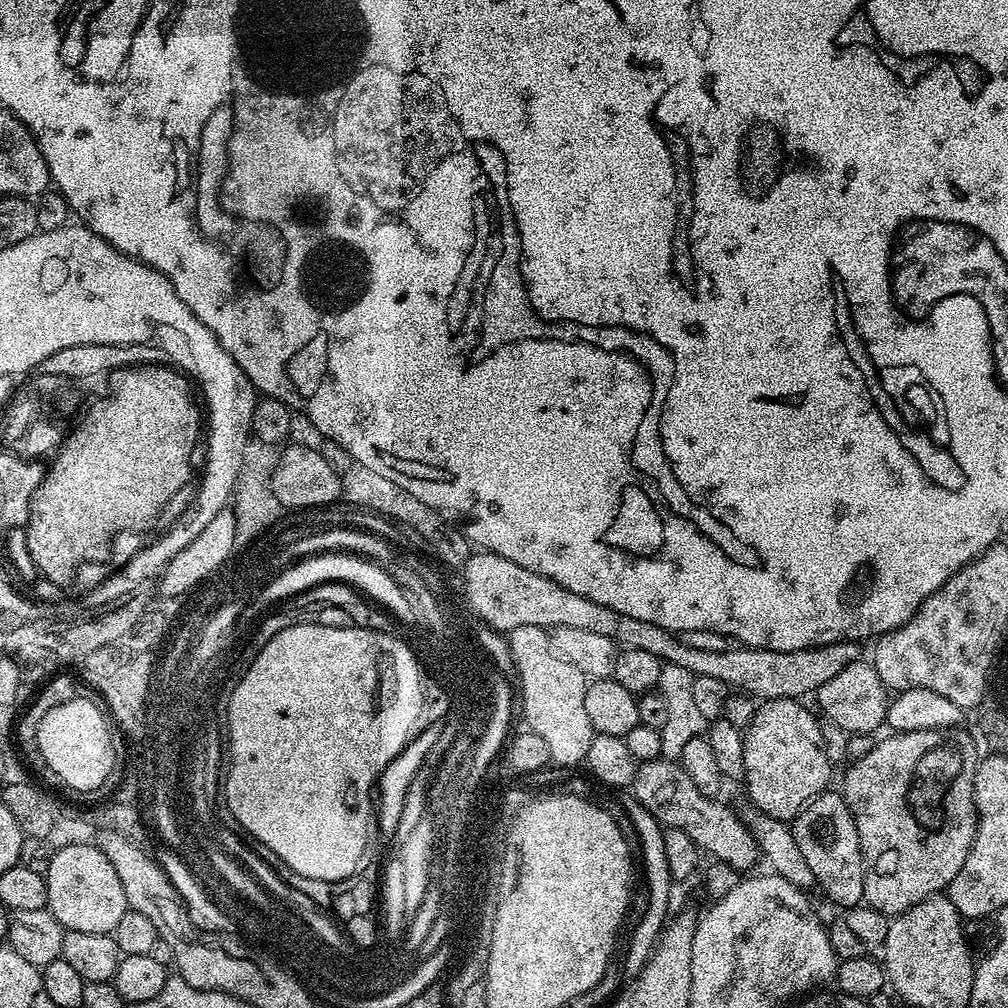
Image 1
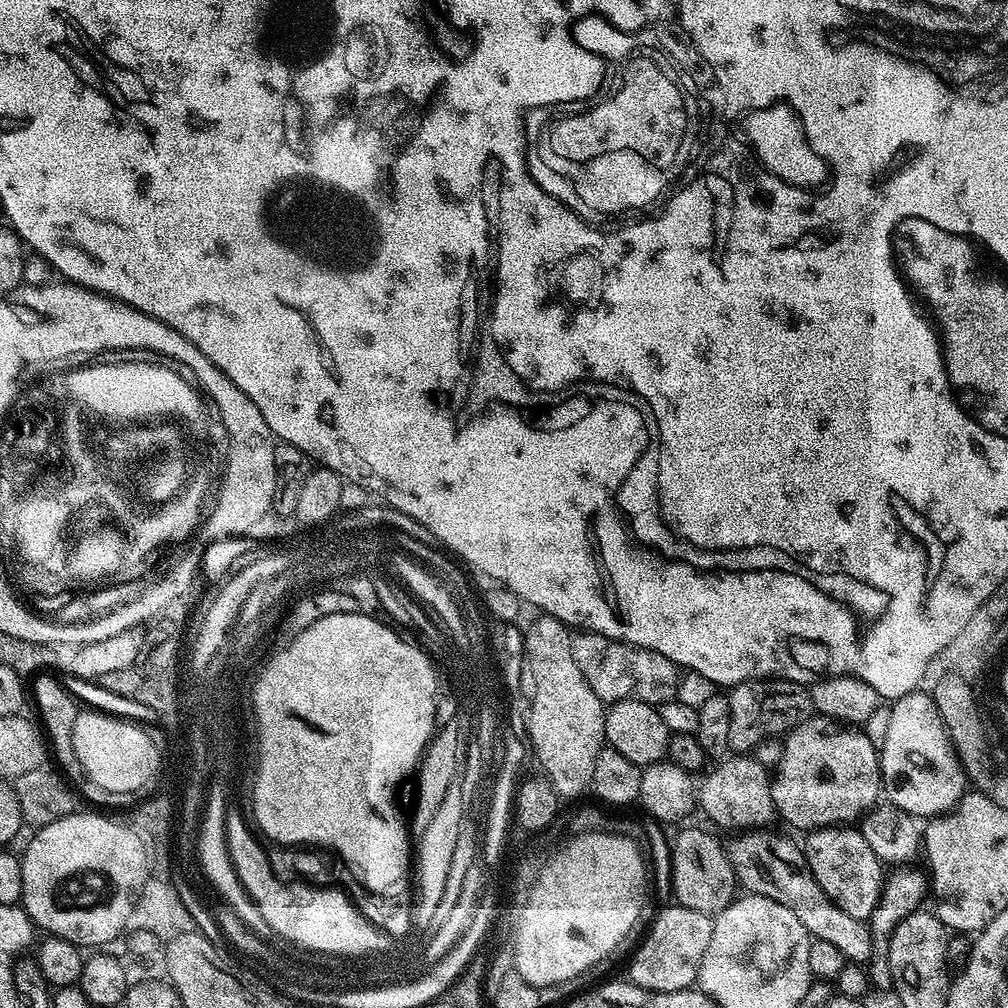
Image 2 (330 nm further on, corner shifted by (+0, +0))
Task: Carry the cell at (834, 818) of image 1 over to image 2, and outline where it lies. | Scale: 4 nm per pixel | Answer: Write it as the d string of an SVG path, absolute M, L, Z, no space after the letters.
M833 826L817 828L805 836L808 837L802 840L804 857L826 898L830 898L838 910L846 910L850 918L867 920L880 901L886 868L875 856L862 832L852 826Z

